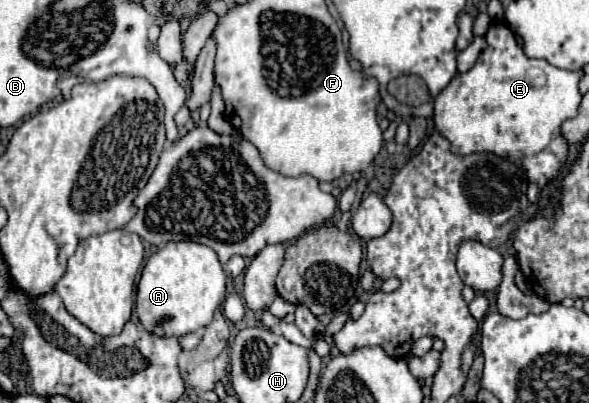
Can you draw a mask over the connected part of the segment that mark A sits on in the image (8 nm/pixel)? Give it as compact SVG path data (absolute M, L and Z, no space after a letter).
M172 241L150 255L142 271L142 279L138 283L136 311L146 331L154 335L162 335L162 337L172 337L172 335L180 337L200 327L206 327L212 321L216 307L224 301L224 291L226 291L226 273L216 253L210 247L204 247L202 243L194 243L194 241Z

